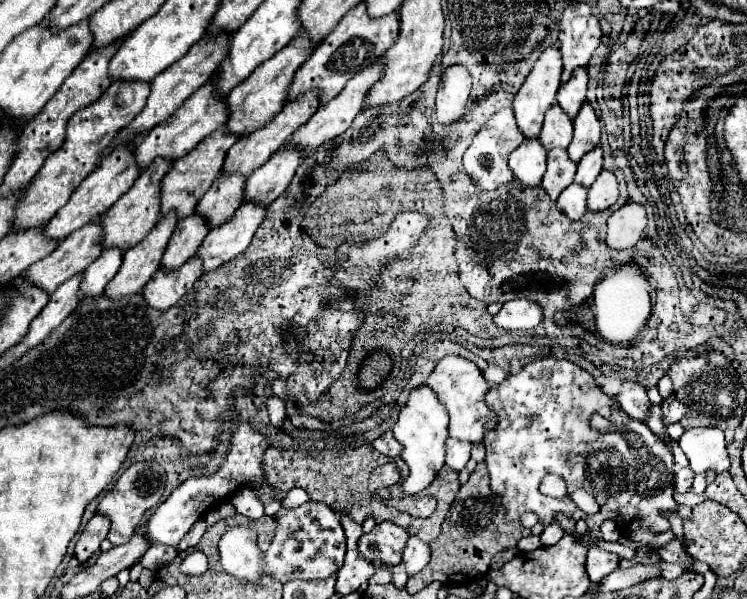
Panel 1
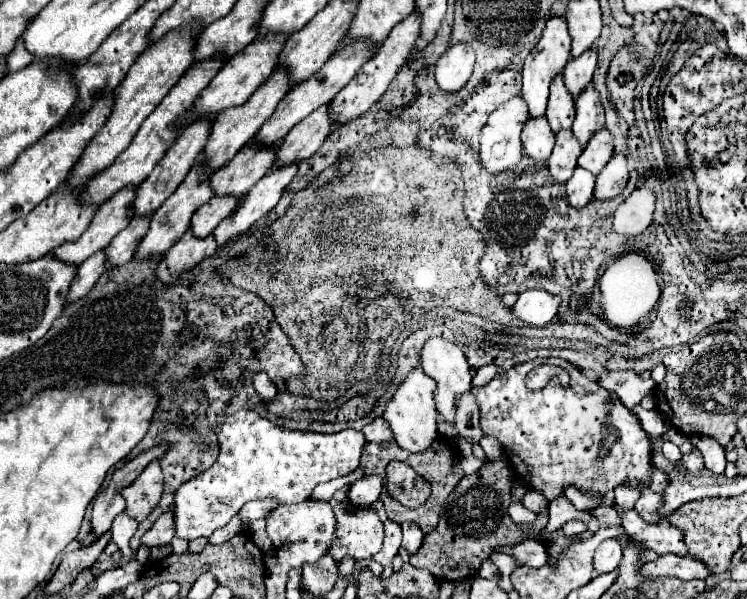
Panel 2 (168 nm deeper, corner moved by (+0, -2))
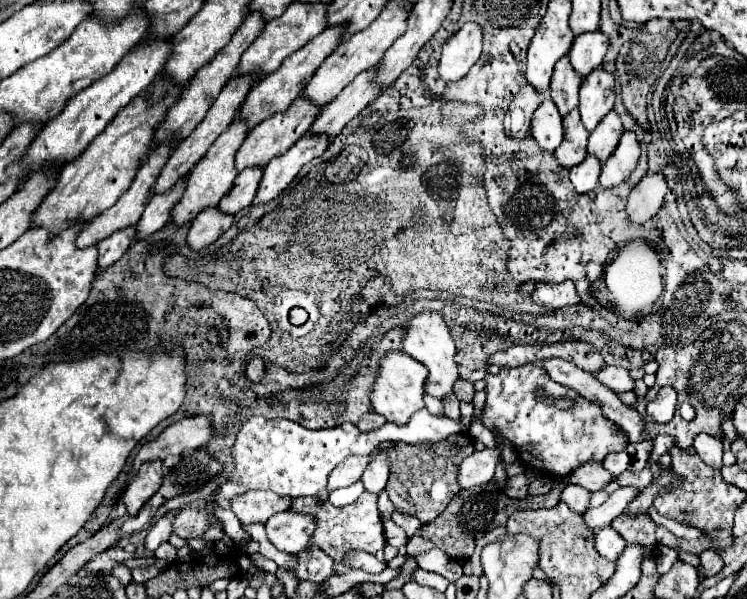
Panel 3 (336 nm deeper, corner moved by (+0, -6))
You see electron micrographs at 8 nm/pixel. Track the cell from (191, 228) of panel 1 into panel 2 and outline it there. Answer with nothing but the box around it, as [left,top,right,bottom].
[190,197,236,237]

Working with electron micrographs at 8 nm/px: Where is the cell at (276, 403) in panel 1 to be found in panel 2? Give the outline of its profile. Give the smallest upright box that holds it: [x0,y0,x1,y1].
[254,373,278,403]

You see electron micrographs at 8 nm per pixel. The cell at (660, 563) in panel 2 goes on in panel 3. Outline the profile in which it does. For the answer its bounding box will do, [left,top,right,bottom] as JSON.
[698,549,724,577]

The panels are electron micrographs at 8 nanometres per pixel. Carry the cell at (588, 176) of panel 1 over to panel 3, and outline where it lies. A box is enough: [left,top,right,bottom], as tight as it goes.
[588,109,624,163]

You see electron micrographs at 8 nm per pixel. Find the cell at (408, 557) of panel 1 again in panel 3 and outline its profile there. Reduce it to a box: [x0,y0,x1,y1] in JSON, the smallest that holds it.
[392,511,420,537]

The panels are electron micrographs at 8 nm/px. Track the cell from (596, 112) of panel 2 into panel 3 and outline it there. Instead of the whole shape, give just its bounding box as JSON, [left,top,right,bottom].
[580,69,614,131]

